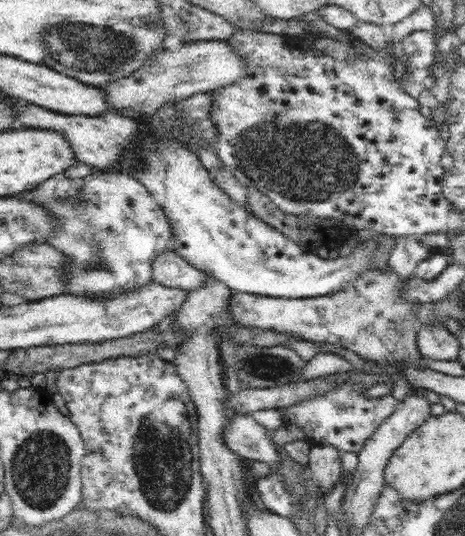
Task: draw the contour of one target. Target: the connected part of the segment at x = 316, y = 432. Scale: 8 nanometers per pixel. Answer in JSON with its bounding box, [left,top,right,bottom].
[281,367,396,453]

